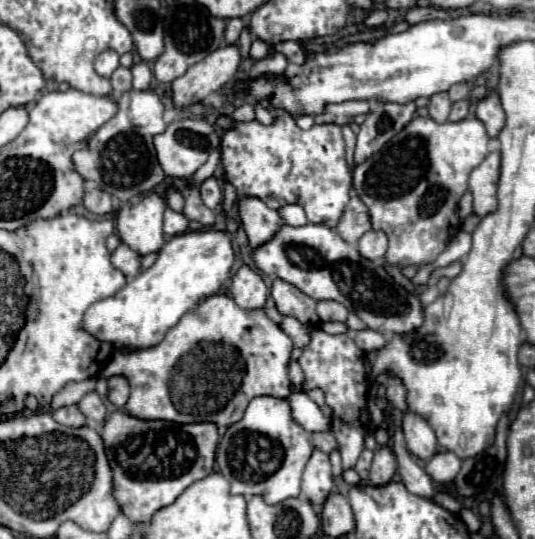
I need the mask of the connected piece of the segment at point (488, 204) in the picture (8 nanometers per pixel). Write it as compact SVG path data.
M492 151L472 173L470 173L470 193L474 197L474 213L484 217L496 211L496 189L500 177L500 151Z

